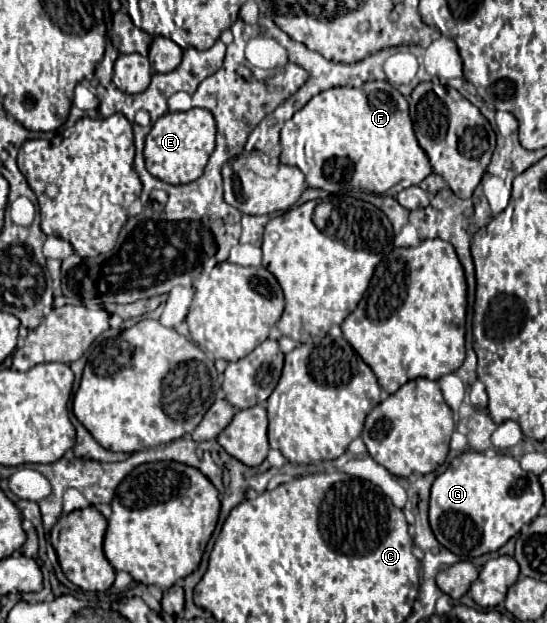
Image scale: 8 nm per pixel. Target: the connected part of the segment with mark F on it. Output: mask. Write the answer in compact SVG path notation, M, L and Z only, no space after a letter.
M387 81L321 91L283 125L280 146L283 165L299 167L309 187L329 193L343 189L397 195L431 173L427 155L415 139L409 105Z

